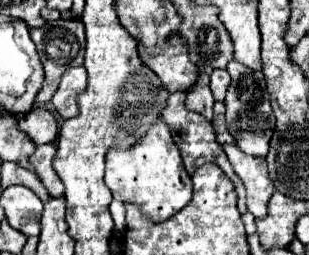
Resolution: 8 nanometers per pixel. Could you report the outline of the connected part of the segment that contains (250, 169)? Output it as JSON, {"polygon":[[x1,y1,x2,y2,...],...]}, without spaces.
{"polygon":[[225,144,223,150,225,150,235,174,243,180,243,184,247,188,249,212,255,218,265,218,267,216,267,202,275,192,273,182,269,180,269,174,267,174,265,160,241,152,235,144]]}

